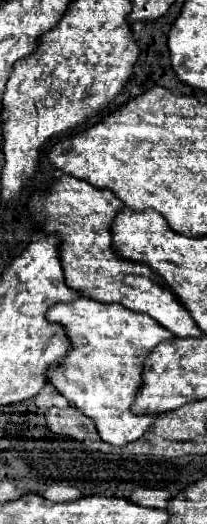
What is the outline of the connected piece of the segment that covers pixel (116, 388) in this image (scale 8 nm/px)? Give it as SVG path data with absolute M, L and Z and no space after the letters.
M85 296L53 306L47 318L61 322L73 344L65 364L49 370L49 382L95 422L105 442L125 446L139 440L159 418L159 414L133 414L131 410L143 384L143 360L157 344L173 340L175 336L147 314L137 314L121 304L103 304Z

